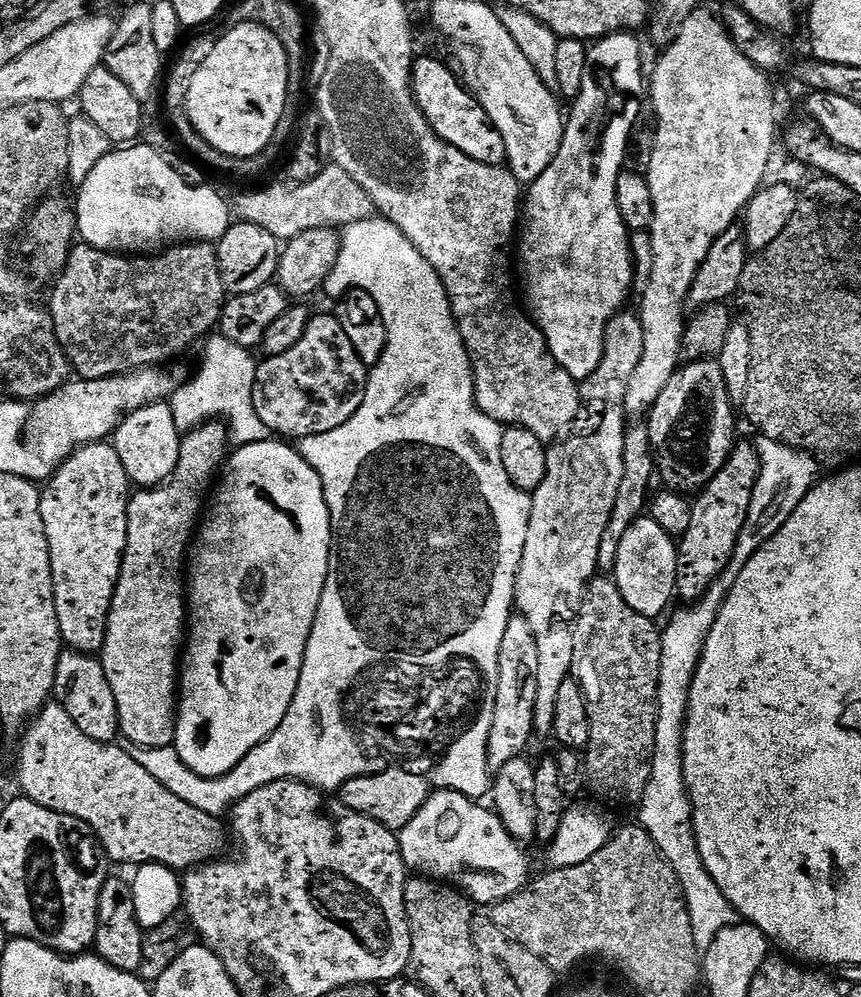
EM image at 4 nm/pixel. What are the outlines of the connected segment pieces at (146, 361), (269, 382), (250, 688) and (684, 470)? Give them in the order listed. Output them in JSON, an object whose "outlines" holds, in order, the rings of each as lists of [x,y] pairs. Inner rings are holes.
{"outlines":[[[[80,242],[73,247],[71,254],[68,256],[64,271],[60,273],[58,279],[51,285],[51,288],[52,301],[47,301],[46,307],[52,313],[56,337],[66,354],[71,371],[81,380],[101,380],[111,376],[121,376],[127,372],[137,372],[139,368],[155,368],[167,365],[169,363],[167,360],[174,359],[183,348],[190,347],[195,340],[201,339],[200,341],[203,341],[219,325],[220,311],[223,310],[226,299],[222,274],[218,266],[218,254],[215,247],[208,242],[177,244],[152,255],[103,252]]],[[[334,314],[313,315],[306,334],[286,354],[259,361],[254,382],[254,410],[269,433],[280,438],[303,438],[338,430],[362,406],[369,365],[358,358],[342,322]]],[[[269,438],[253,444],[241,444],[229,455],[223,469],[222,479],[210,500],[210,511],[199,525],[194,537],[194,547],[190,552],[190,567],[186,572],[186,647],[182,652],[182,667],[178,681],[178,707],[176,710],[175,750],[199,776],[221,776],[232,772],[250,750],[261,742],[286,718],[290,702],[294,702],[294,690],[298,690],[298,678],[306,654],[308,639],[317,620],[318,602],[322,602],[322,590],[326,586],[332,554],[332,519],[326,506],[326,494],[322,478],[306,462],[306,458],[291,443],[280,438]]],[[[715,359],[684,364],[666,382],[666,390],[658,394],[658,402],[647,413],[646,425],[659,479],[664,479],[671,491],[699,493],[722,470],[737,439],[736,416],[732,411],[734,405],[726,390],[726,378],[722,378]]]]}

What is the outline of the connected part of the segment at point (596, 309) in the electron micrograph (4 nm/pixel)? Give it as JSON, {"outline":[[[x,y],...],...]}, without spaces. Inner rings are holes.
{"outline":[[[615,32],[595,41],[588,48],[586,78],[582,78],[582,90],[576,95],[576,99],[571,101],[572,113],[569,111],[564,121],[562,146],[558,146],[558,154],[554,158],[554,162],[550,162],[550,166],[546,166],[546,170],[542,170],[538,179],[527,185],[526,195],[522,200],[522,235],[518,240],[518,260],[519,263],[520,260],[524,263],[524,292],[522,288],[522,296],[523,299],[524,296],[528,299],[526,308],[530,313],[530,319],[539,326],[540,333],[546,338],[548,348],[554,354],[554,358],[560,363],[562,370],[566,370],[566,374],[570,374],[570,378],[574,378],[578,382],[590,378],[590,374],[594,374],[594,370],[598,370],[598,362],[602,362],[604,353],[604,335],[608,329],[608,323],[613,320],[617,312],[627,305],[624,303],[627,302],[628,295],[632,292],[632,279],[636,276],[634,240],[628,231],[626,222],[622,222],[622,214],[618,214],[618,198],[616,197],[618,174],[625,167],[630,156],[632,127],[636,119],[640,117],[640,109],[646,100],[646,68],[644,72],[644,64],[640,61],[640,44],[635,40],[636,38],[631,32]]]}

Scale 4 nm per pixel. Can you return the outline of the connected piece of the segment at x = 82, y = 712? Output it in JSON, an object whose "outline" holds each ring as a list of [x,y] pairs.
{"outline":[[[61,651],[56,671],[55,695],[62,698],[66,714],[74,718],[74,726],[82,730],[94,742],[111,744],[120,736],[118,702],[114,702],[114,690],[106,682],[106,670],[100,665],[95,655],[87,652]]]}

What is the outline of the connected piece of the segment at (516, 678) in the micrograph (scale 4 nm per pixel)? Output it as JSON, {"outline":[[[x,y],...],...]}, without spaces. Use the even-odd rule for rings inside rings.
{"outline":[[[513,614],[508,619],[506,634],[502,634],[502,650],[498,650],[498,698],[494,698],[494,726],[490,728],[488,739],[488,767],[499,770],[506,762],[521,759],[536,732],[534,726],[534,706],[538,702],[538,642],[530,622],[524,616]]]}

